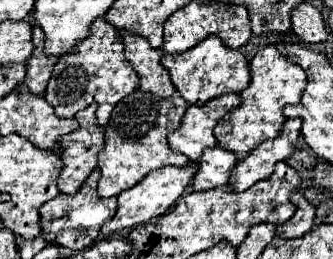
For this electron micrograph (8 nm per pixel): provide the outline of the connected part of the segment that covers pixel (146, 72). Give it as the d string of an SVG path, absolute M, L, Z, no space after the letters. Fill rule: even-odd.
M121 32L121 36L125 42L125 56L141 78L141 90L161 98L173 96L177 90L169 78L169 72L161 66L161 50L151 48L149 42L137 34Z

